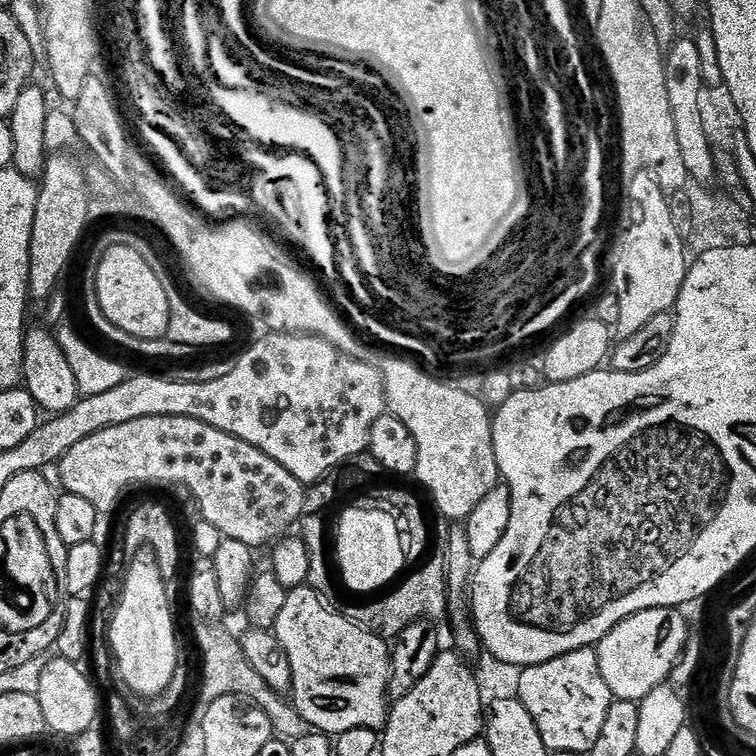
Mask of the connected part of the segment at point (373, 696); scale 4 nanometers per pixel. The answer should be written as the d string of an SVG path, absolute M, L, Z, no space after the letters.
M297 586L289 591L286 606L282 606L282 614L276 619L274 631L290 662L290 703L309 729L317 732L341 734L355 728L383 729L390 711L389 645L343 611L335 612L322 601L312 588Z

